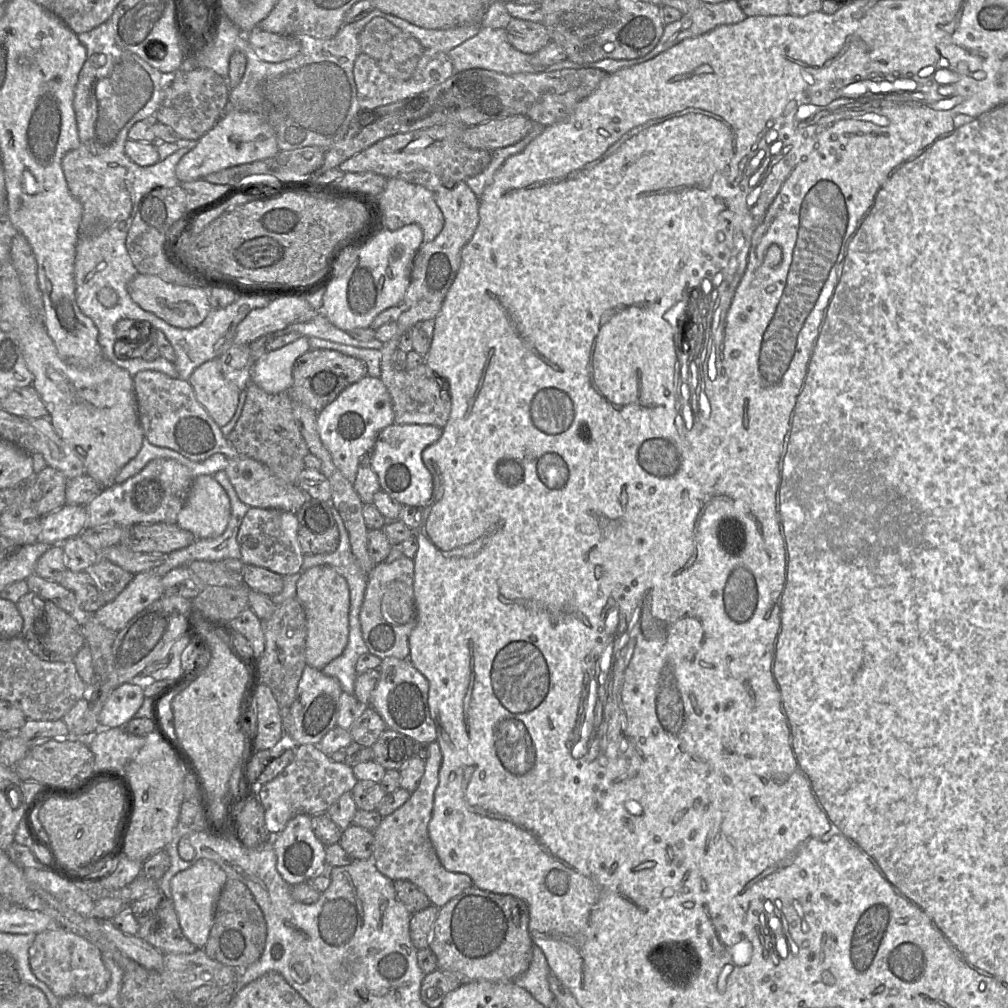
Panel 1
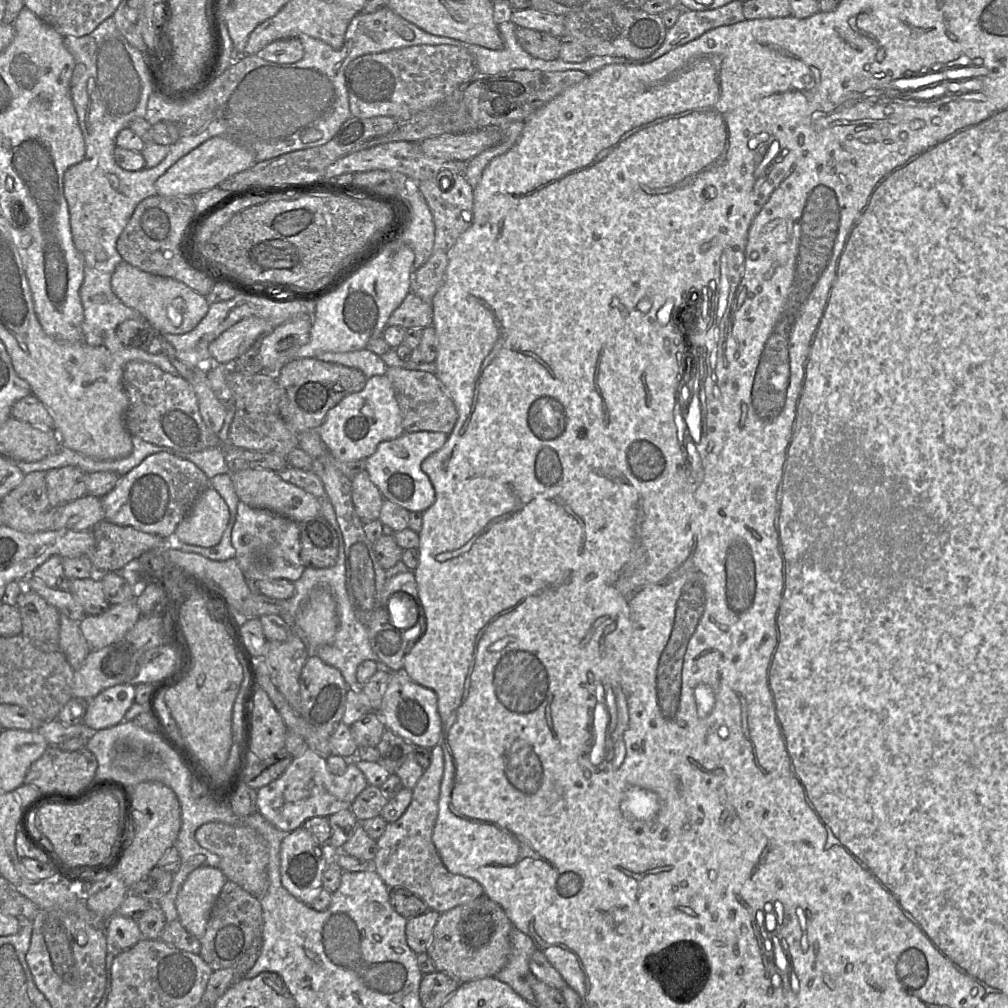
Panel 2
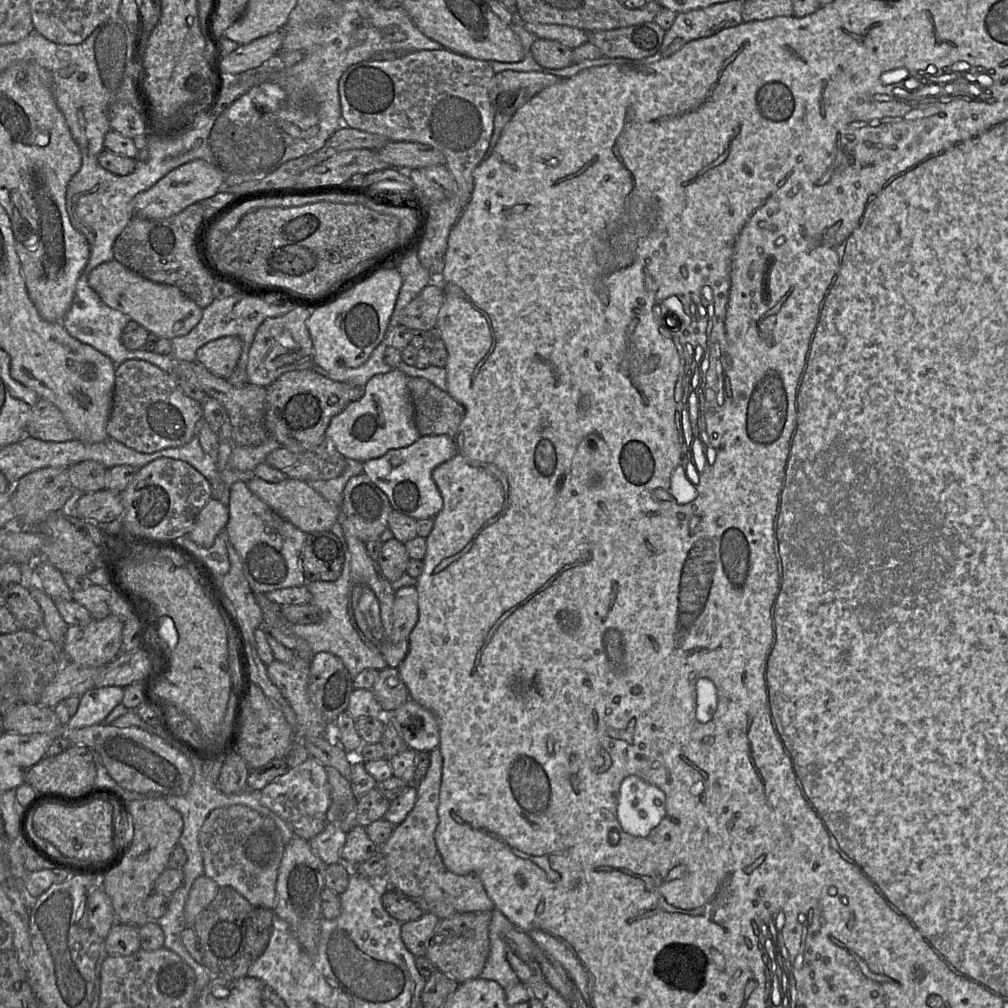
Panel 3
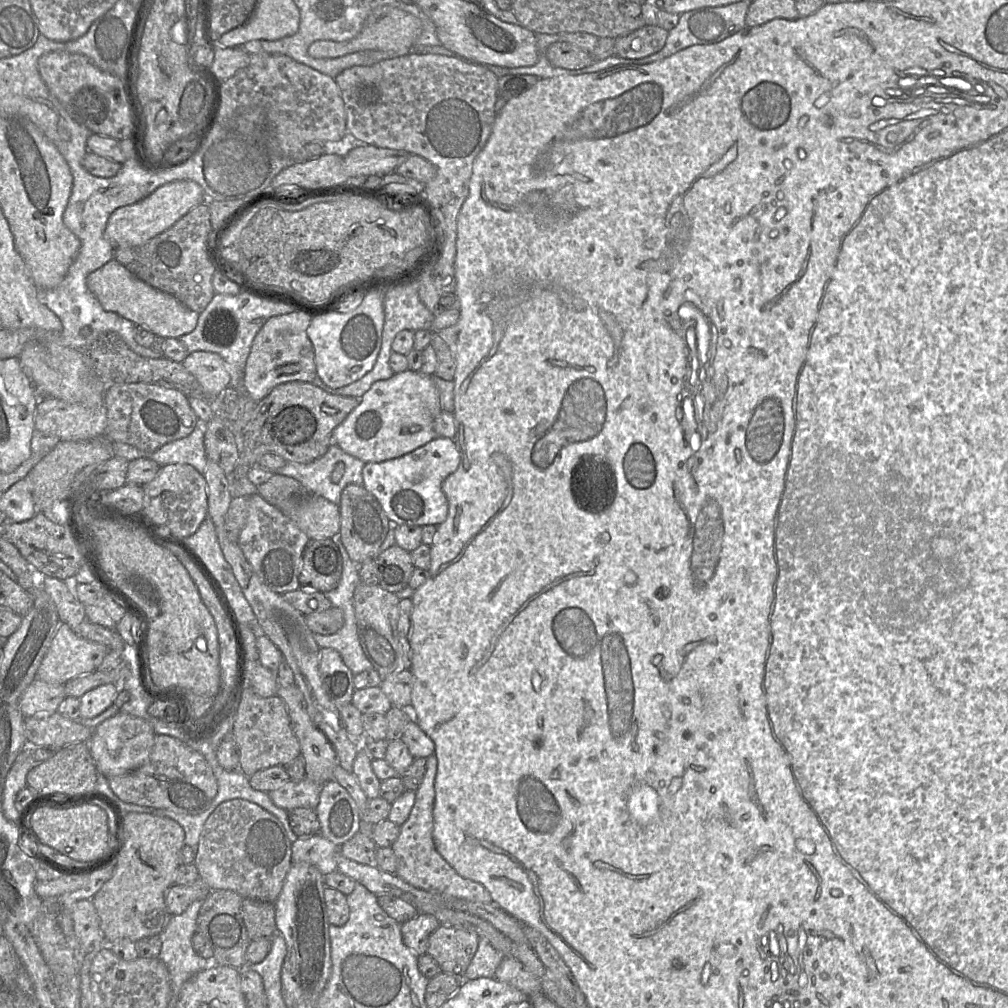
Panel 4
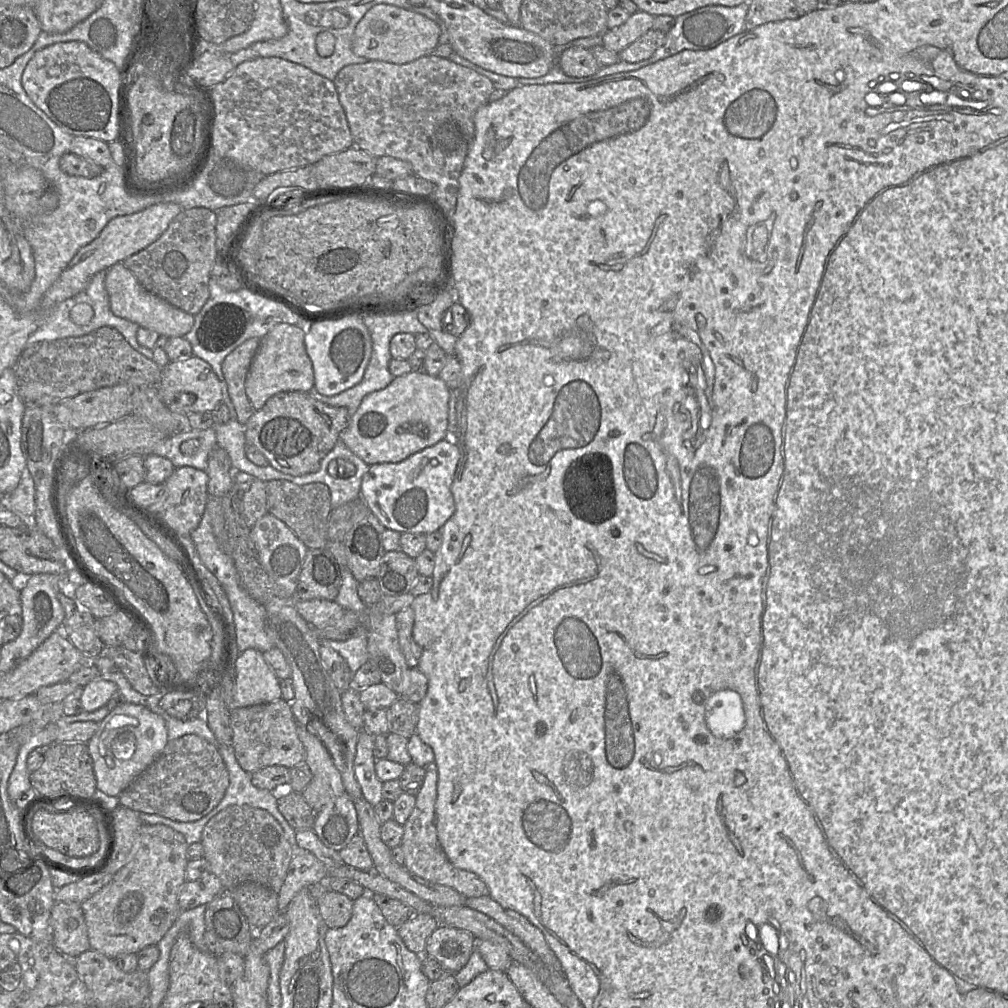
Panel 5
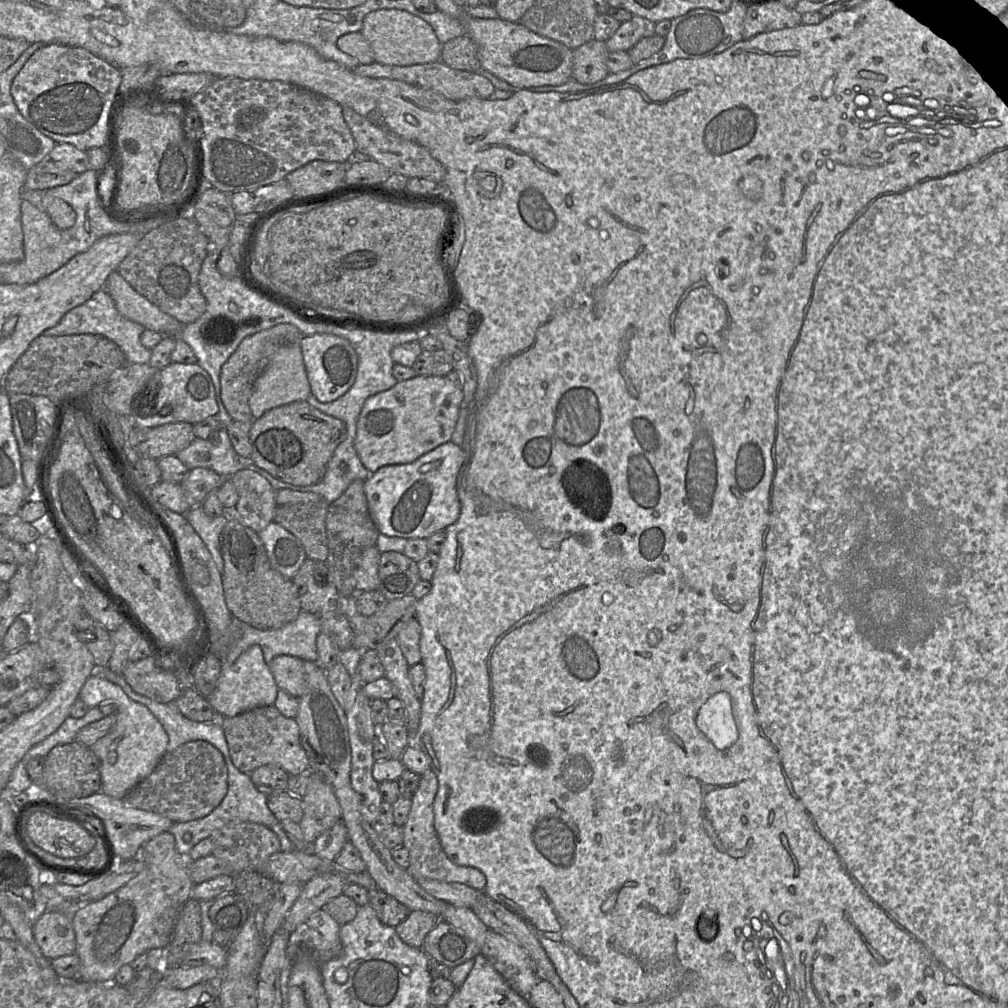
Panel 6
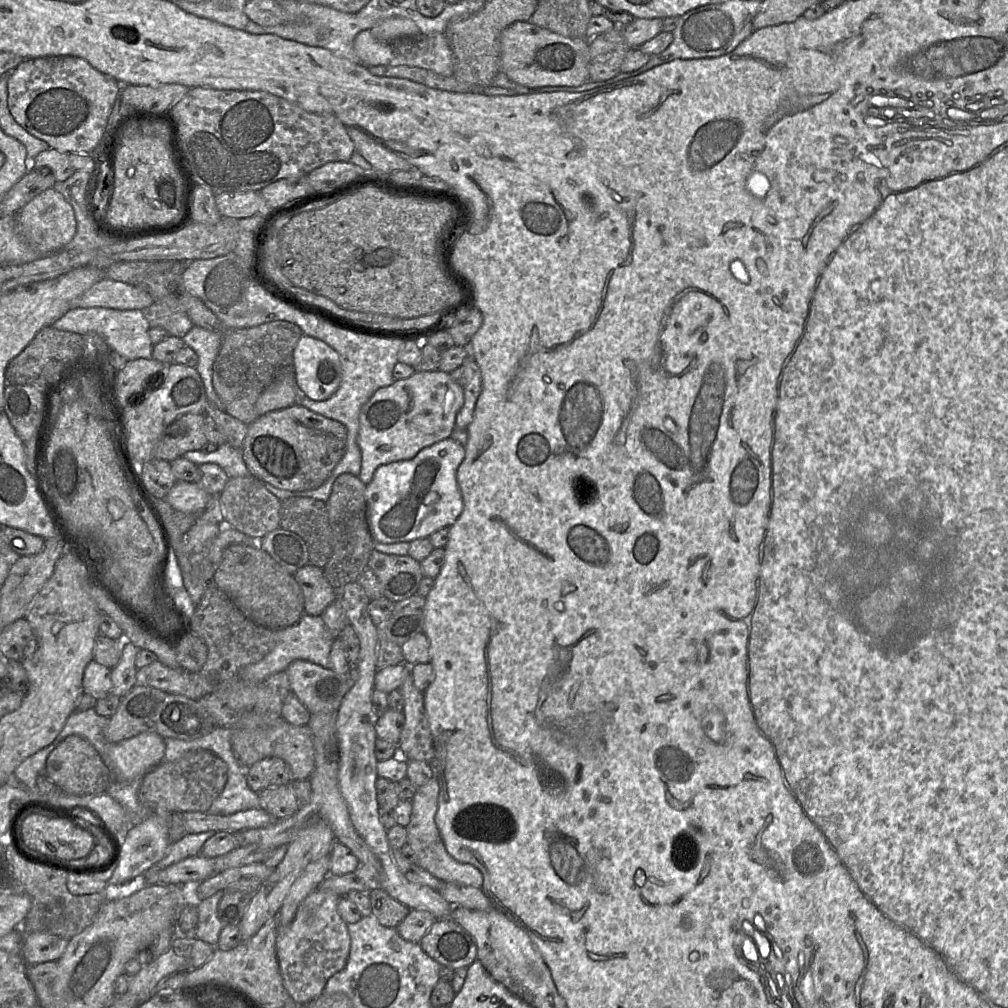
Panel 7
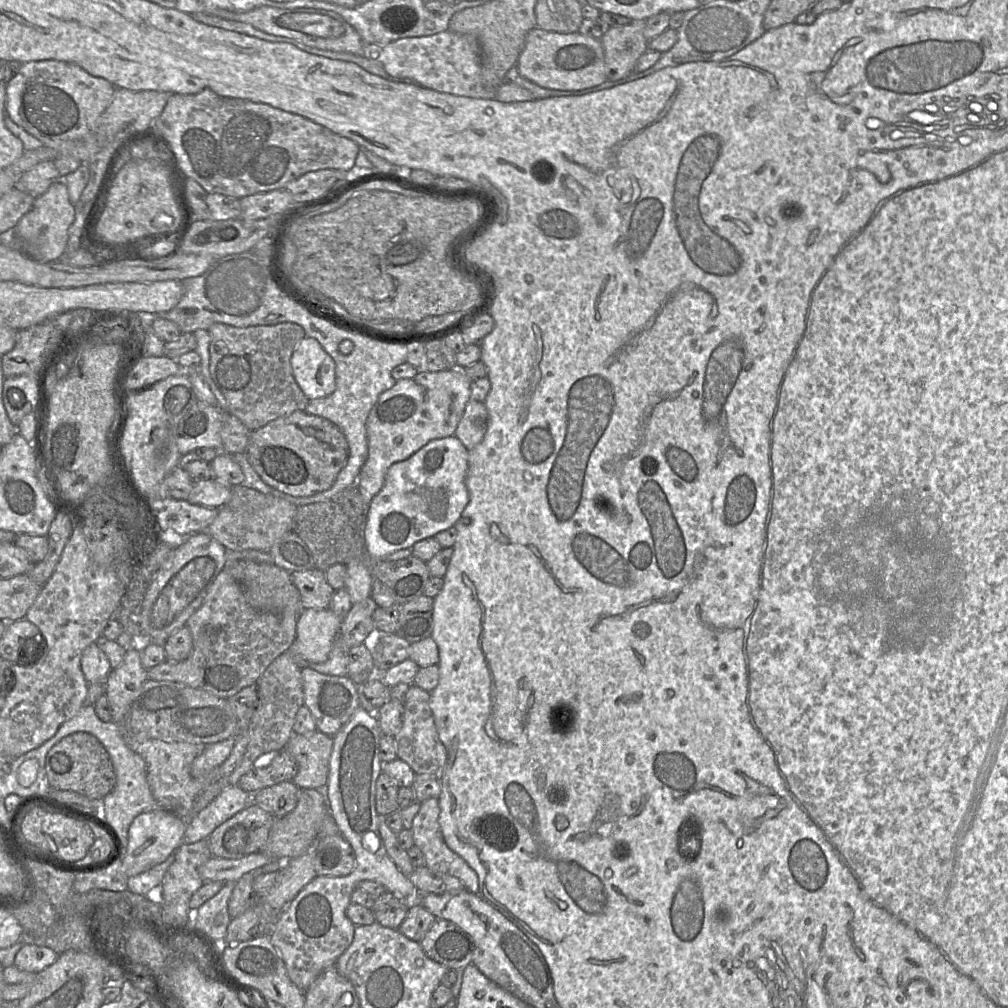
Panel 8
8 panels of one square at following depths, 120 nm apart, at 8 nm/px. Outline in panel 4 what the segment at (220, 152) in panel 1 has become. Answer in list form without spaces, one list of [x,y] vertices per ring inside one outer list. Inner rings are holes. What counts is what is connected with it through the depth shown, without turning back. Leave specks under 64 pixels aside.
[[[191,180],[169,182],[141,201],[116,209],[109,217],[104,238],[116,248],[137,247],[166,231],[204,201],[202,187]]]

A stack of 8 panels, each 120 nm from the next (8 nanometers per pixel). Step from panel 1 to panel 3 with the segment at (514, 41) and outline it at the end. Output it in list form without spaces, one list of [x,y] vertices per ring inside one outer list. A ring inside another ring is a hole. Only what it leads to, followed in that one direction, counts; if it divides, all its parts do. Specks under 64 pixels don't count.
[[[536,38],[530,52],[533,59],[543,68],[562,69],[573,64],[572,49],[556,40]]]

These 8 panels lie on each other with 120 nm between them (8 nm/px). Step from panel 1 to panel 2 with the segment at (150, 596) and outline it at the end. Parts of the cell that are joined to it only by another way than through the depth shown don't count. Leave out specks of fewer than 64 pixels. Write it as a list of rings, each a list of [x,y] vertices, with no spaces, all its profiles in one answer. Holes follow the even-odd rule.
[[[134,600],[109,606],[99,615],[85,615],[79,628],[90,646],[100,650],[119,641],[138,621],[141,612]]]

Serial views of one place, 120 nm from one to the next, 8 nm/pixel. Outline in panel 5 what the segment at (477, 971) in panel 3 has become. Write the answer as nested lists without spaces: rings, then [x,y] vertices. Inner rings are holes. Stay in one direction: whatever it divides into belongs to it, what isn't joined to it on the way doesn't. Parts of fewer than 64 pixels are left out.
[[[439,925],[426,942],[426,955],[435,958],[449,973],[457,973],[476,949],[476,939],[462,929]]]

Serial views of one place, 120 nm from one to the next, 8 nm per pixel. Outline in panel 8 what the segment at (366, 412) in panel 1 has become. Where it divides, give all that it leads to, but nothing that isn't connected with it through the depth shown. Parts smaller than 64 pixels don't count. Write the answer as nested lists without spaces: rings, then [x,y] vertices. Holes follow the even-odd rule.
[[[418,369],[414,377],[396,380],[392,388],[379,396],[366,420],[368,457],[356,481],[365,502],[371,502],[372,498],[381,490],[387,470],[393,463],[406,460],[433,439],[455,435],[470,398],[471,383],[460,369],[442,371]]]

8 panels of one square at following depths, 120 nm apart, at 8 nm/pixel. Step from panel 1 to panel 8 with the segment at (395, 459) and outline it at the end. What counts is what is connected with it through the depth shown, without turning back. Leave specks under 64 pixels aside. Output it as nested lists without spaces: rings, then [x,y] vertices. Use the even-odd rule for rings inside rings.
[[[455,436],[433,439],[406,460],[393,463],[387,470],[381,490],[372,498],[367,509],[364,528],[365,550],[371,560],[386,559],[386,556],[401,549],[410,548],[416,542],[454,526],[469,502],[465,484],[468,471],[467,448]]]

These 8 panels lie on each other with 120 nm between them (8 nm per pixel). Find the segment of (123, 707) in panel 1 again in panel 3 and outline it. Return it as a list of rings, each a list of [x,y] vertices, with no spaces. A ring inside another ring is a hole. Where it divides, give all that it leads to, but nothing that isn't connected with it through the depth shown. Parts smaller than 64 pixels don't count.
[[[107,686],[93,688],[80,698],[80,704],[74,717],[69,721],[69,728],[84,728],[100,724],[123,699],[123,688]]]

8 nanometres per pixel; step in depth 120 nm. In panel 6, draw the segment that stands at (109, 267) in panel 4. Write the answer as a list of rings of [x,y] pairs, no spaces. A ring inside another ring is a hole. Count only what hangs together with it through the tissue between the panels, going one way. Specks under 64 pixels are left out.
[[[117,270],[108,276],[102,288],[111,296],[117,311],[123,317],[141,324],[147,330],[179,337],[186,325],[137,293]]]

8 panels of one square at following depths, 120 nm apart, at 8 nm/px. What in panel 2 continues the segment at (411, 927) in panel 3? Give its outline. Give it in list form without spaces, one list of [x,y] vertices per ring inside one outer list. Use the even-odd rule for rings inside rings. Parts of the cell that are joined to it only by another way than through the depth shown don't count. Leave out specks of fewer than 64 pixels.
[[[428,909],[425,913],[407,919],[406,941],[408,946],[416,953],[427,952],[431,942],[433,929],[440,917],[439,912]]]

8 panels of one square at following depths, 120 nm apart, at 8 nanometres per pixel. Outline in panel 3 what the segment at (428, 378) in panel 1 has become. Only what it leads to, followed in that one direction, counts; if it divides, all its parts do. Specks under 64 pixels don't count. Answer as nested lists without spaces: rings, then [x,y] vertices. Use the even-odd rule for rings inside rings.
[[[408,376],[407,386],[420,437],[448,435],[453,438],[465,414],[463,405],[425,378]]]

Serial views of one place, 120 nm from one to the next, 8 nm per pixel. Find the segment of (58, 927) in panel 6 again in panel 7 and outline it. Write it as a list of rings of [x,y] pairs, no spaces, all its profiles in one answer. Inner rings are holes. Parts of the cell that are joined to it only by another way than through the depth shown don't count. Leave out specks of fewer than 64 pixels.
[[[33,932],[24,936],[21,955],[27,965],[57,961],[68,943],[68,940],[53,934]]]

